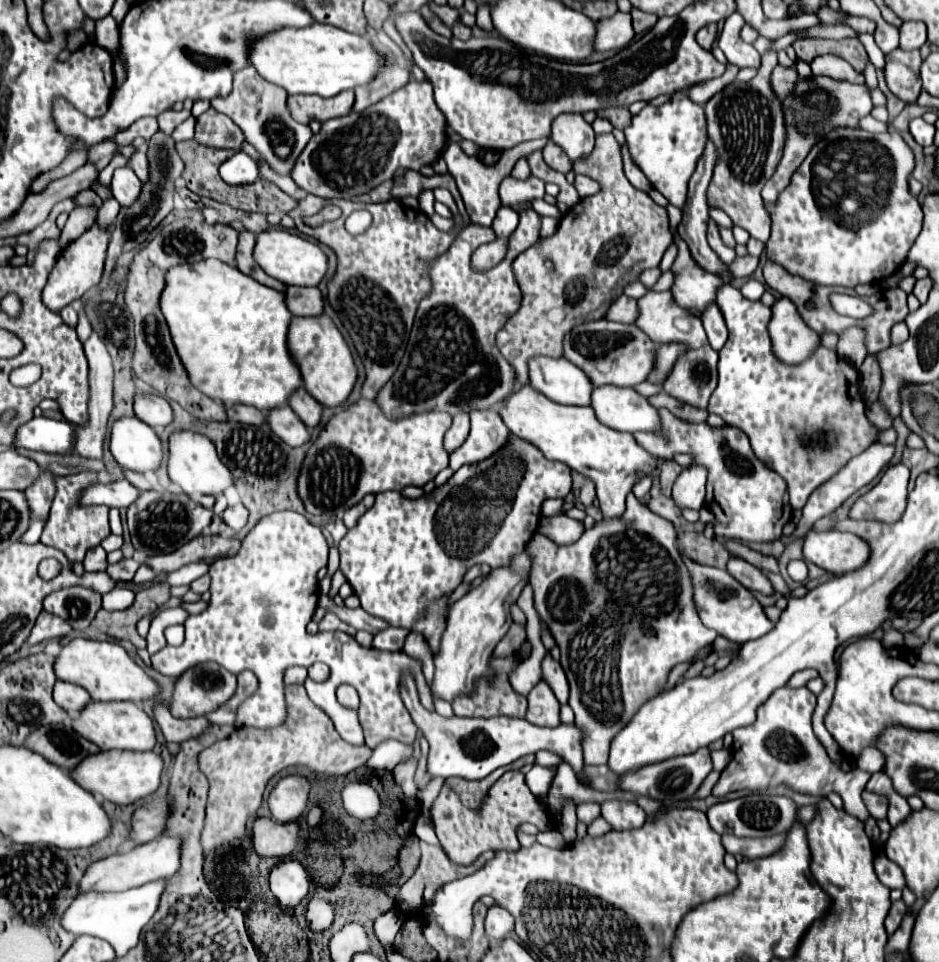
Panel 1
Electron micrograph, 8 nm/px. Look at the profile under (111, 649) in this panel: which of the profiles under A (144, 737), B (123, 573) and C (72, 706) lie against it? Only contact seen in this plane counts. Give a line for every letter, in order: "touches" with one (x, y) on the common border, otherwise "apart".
A: touches (118, 700)
B: apart
C: touches (79, 686)

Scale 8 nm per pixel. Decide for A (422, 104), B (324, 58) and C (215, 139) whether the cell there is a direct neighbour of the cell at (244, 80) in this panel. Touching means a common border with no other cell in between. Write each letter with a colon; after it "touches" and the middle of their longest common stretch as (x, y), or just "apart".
A: touches (300, 152)
B: touches (268, 80)
C: touches (231, 120)

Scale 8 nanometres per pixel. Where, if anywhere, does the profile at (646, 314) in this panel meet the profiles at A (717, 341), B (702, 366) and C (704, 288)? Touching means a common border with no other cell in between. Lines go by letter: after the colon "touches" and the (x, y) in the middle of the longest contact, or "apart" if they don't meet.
A: touches (704, 328)
B: touches (698, 347)
C: touches (677, 301)

